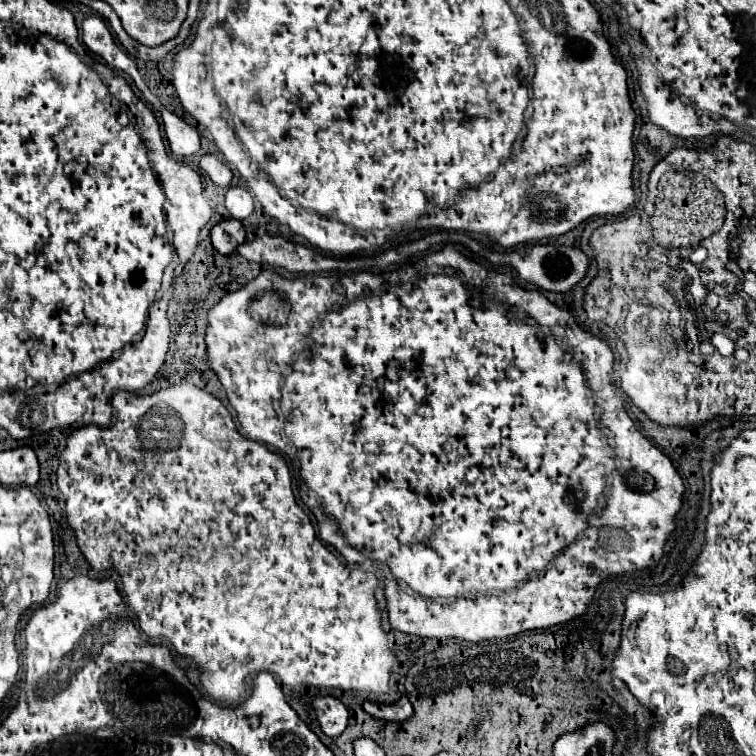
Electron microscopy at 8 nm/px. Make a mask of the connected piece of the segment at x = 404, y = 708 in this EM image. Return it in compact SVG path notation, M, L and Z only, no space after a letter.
M402 695L396 703L390 703L390 705L382 705L382 703L372 703L372 701L364 701L364 711L370 713L372 717L376 719L384 719L384 721L406 721L412 717L414 709L408 701L406 695Z

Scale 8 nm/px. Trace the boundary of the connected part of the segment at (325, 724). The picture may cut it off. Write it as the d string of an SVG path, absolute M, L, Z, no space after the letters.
M318 695L312 699L312 707L322 731L328 737L338 737L348 725L346 705L332 695Z

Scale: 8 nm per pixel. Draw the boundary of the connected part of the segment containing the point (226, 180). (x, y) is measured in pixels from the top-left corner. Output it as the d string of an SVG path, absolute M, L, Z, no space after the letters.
M202 155L200 157L200 169L204 173L208 173L208 177L220 185L220 187L230 187L232 181L232 171L228 165L224 165L220 159L216 159L214 155Z

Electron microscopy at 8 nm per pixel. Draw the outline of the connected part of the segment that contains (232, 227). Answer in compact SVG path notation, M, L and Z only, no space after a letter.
M224 219L216 227L212 227L210 239L212 239L212 245L218 253L230 255L230 253L234 253L234 249L238 245L242 245L246 241L246 233L244 233L244 227L240 221Z

